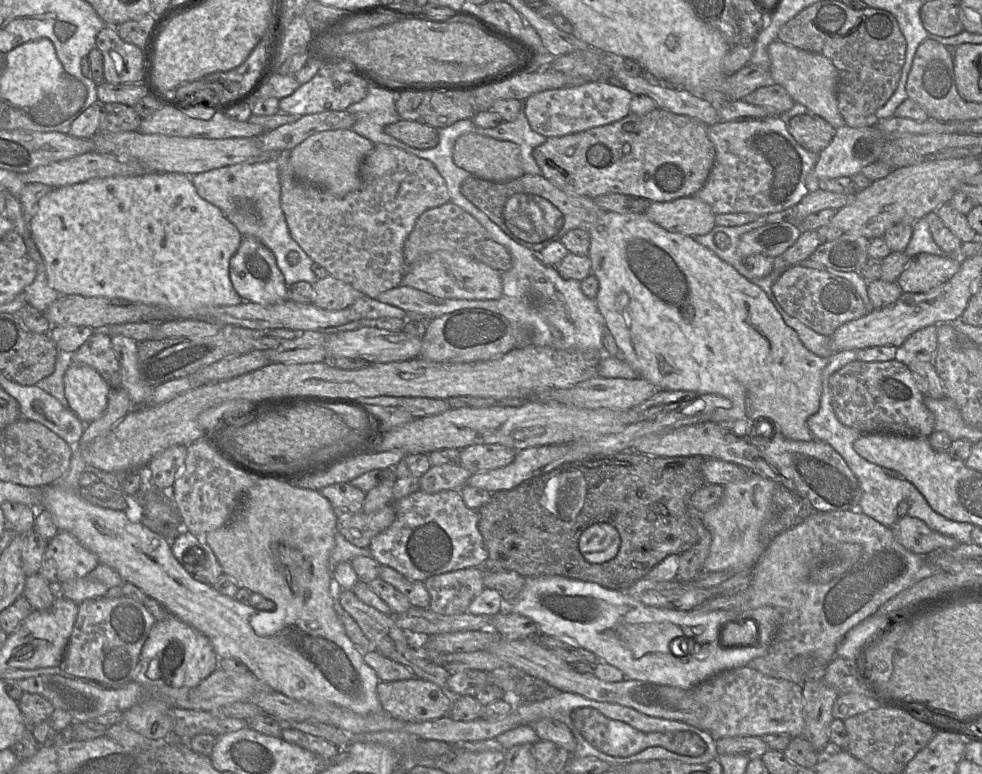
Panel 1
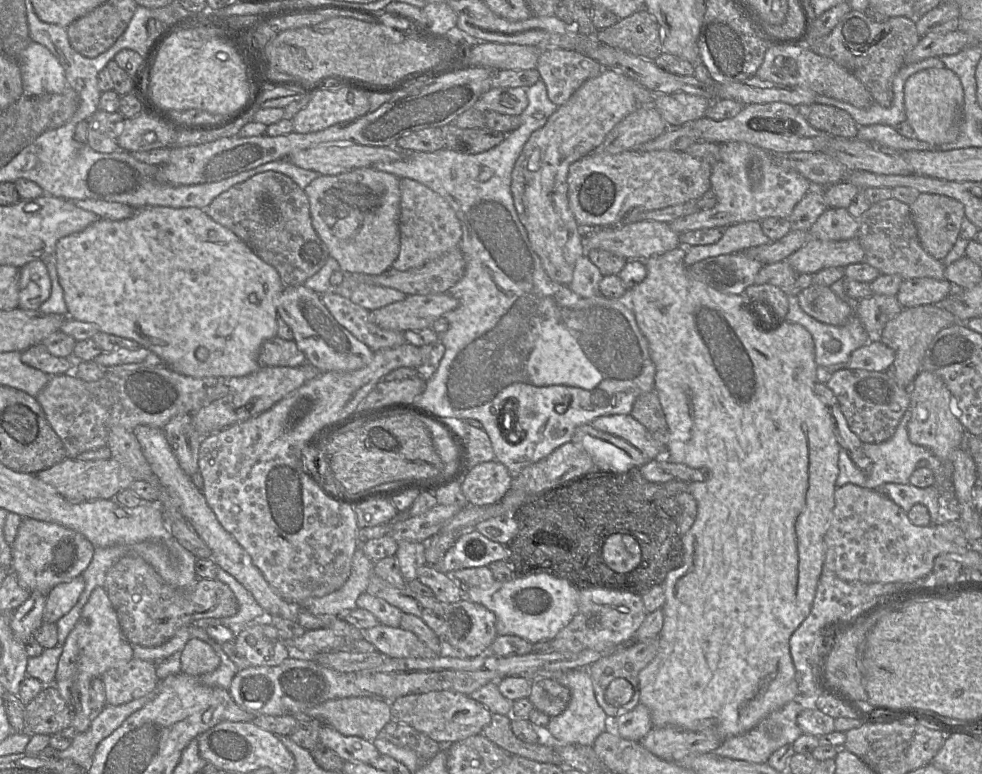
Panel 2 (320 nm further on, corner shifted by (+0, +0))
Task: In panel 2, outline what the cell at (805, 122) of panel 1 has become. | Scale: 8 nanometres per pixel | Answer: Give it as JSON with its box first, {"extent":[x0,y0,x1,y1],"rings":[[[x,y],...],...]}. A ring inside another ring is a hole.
{"extent":[806,103,859,138],"rings":[[[814,103],[806,120],[835,137],[857,138],[859,126],[848,112],[837,107]]]}

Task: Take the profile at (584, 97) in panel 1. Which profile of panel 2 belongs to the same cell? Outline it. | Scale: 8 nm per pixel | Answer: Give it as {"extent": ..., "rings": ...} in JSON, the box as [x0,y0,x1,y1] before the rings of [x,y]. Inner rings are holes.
{"extent":[536,48,603,107],"rings":[[[541,48],[536,69],[547,88],[549,99],[558,107],[589,79],[597,77],[603,67],[577,51],[561,48]]]}

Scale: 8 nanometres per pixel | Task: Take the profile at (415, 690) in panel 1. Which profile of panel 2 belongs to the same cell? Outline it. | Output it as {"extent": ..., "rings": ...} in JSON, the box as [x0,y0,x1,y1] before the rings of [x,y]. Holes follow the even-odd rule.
{"extent":[390,690,492,745],"rings":[[[445,690],[397,697],[390,701],[390,709],[392,720],[411,726],[442,745],[481,734],[492,717],[482,703],[463,693]]]}

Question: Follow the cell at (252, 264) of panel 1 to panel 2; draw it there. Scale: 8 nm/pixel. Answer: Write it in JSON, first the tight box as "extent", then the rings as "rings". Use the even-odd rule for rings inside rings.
{"extent":[277,285,374,373],"rings":[[[304,285],[285,286],[277,301],[277,312],[291,328],[293,340],[305,354],[306,362],[321,373],[358,370],[373,358],[374,352],[339,324],[322,303],[318,293]]]}

